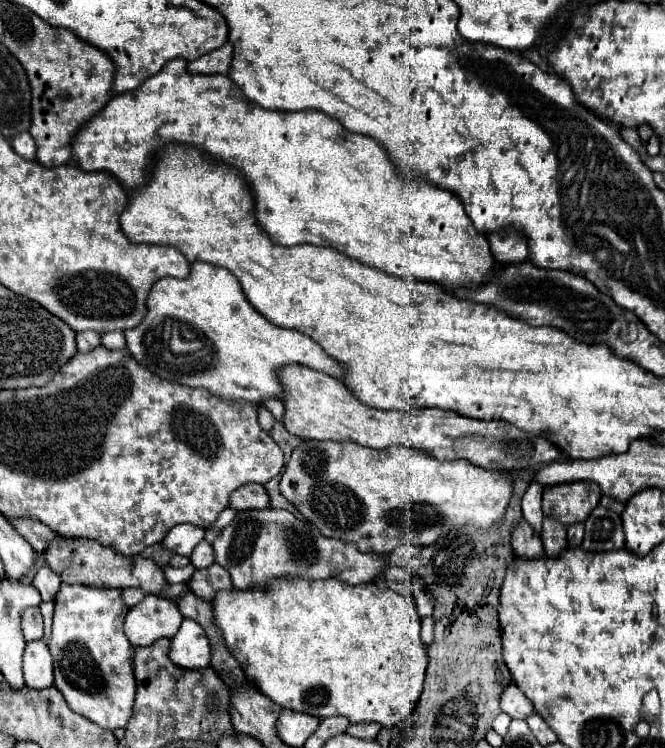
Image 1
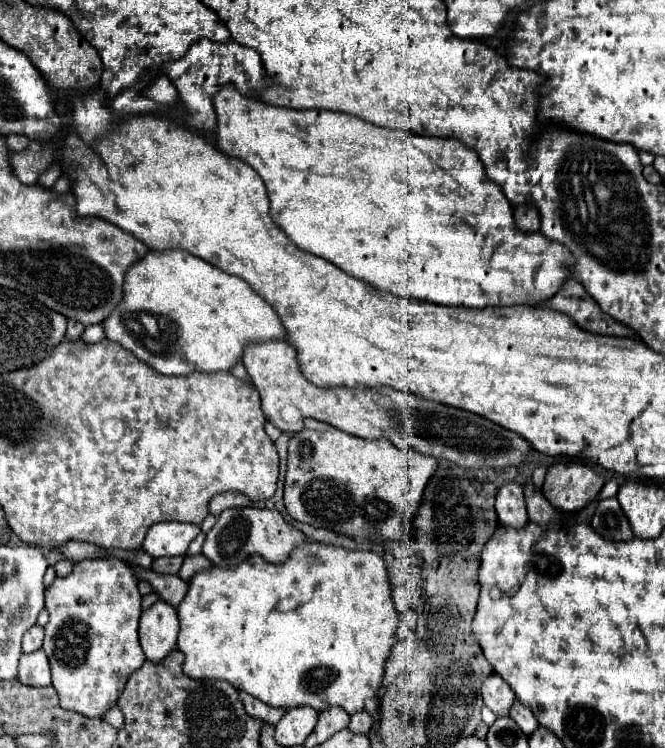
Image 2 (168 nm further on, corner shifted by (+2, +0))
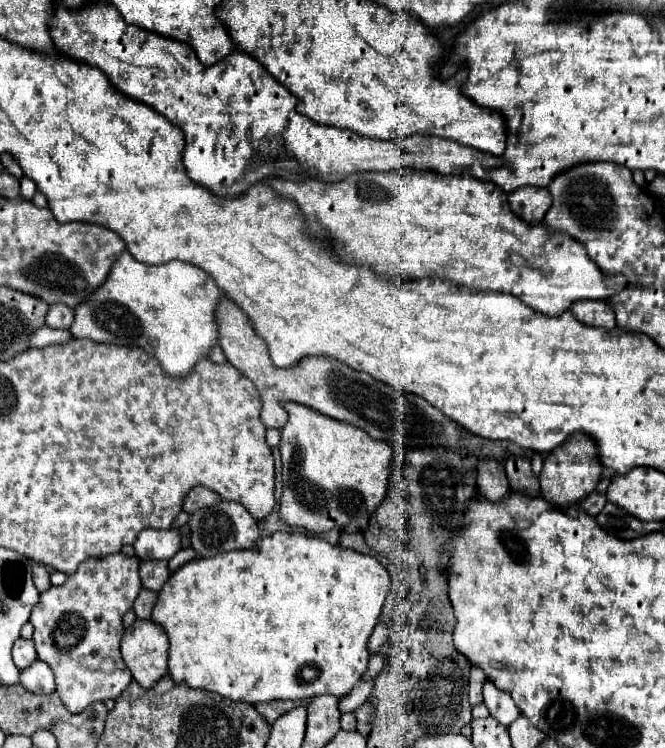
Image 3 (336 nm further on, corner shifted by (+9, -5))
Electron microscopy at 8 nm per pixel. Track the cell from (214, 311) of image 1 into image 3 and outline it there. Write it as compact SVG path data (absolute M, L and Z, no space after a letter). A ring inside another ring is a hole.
M123 252L105 284L75 310L71 334L103 344L139 346L159 362L163 374L183 378L193 372L197 362L209 358L211 348L219 344L215 310L223 298L227 294L217 288L215 280L189 262L175 260L149 266Z

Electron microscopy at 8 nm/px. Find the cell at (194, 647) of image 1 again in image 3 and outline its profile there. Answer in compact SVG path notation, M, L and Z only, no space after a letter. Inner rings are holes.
M275 532L271 536L265 536L259 540L259 552L257 550L233 550L227 554L219 554L213 558L197 558L185 566L181 566L177 572L171 574L171 578L165 582L165 586L159 592L159 600L153 608L153 620L161 624L169 636L169 674L175 682L185 682L189 688L203 688L209 692L217 692L229 700L235 702L247 702L247 704L259 704L259 702L273 702L273 700L313 700L321 694L331 694L337 700L345 698L351 688L361 682L367 662L369 662L369 636L379 622L381 608L385 602L385 596L391 588L391 576L385 566L381 566L373 556L359 554L349 548L333 546L327 540L321 540L317 536L305 536L305 534L289 534L289 532Z

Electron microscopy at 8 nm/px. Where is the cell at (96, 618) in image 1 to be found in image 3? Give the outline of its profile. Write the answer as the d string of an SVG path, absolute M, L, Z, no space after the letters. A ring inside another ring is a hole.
M111 554L99 560L97 558L85 560L77 568L77 572L67 576L65 584L51 586L47 592L39 596L39 602L35 604L29 620L35 628L33 642L39 660L43 660L53 670L57 694L71 714L83 712L93 702L105 702L109 698L119 696L119 692L123 692L133 680L121 656L121 638L125 634L123 614L133 606L139 590L141 590L139 558L127 558L125 554Z

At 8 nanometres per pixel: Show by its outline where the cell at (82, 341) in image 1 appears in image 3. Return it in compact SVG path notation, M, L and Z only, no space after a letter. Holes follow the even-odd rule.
M53 304L49 308L49 314L47 314L47 326L51 328L71 328L75 316L73 316L73 310L67 308L65 304Z

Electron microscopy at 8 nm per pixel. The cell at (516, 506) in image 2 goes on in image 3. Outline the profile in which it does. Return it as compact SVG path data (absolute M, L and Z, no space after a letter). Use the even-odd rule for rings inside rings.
M499 462L479 464L479 494L489 502L501 502L509 496L511 486L505 476L505 468Z

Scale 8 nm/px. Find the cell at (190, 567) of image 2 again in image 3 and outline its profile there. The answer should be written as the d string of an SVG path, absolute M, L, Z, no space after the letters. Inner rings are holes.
M193 548L179 550L179 552L169 560L169 570L171 570L171 572L177 572L183 564L187 564L187 562L191 562L191 560L195 560L195 558L197 558L197 554L193 552Z

